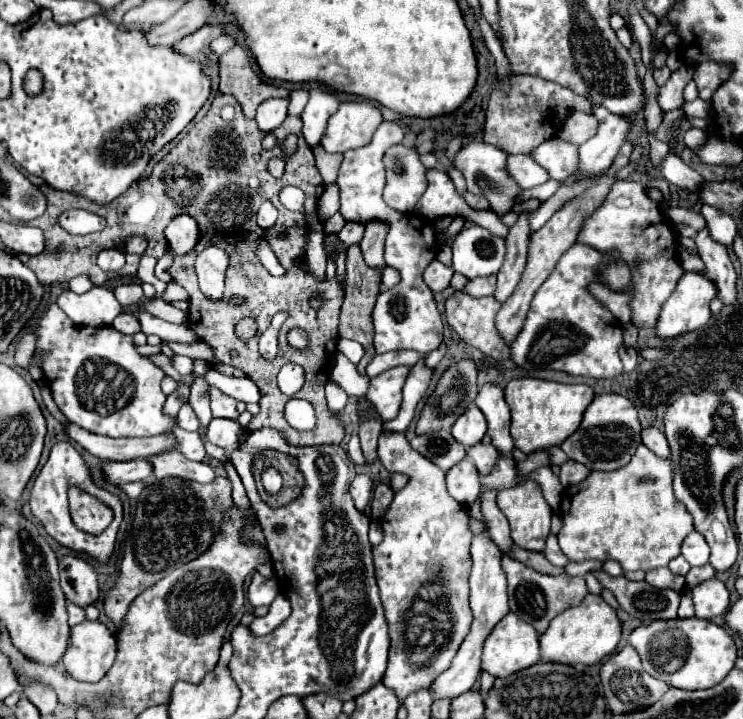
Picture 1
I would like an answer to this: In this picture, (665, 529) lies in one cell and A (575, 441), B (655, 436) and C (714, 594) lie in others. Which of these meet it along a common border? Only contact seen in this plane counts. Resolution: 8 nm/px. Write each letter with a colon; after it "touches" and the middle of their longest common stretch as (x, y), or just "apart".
A: touches (620, 466)
B: touches (654, 452)
C: apart

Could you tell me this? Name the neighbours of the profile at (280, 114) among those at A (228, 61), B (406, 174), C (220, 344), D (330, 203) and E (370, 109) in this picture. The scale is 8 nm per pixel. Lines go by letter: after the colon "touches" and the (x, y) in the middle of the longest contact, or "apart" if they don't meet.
A: touches (271, 98)
B: apart
C: touches (258, 128)
D: apart
E: apart

